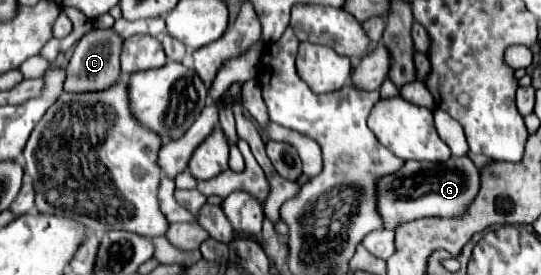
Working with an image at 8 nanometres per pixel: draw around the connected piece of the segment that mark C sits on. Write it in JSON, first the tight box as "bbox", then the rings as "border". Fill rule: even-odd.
{"bbox":[64,30,122,94],"border":[[[92,30],[88,32],[74,48],[70,64],[66,68],[64,92],[84,94],[84,92],[102,92],[114,86],[120,80],[120,46],[122,38],[116,38],[112,30]]]}

